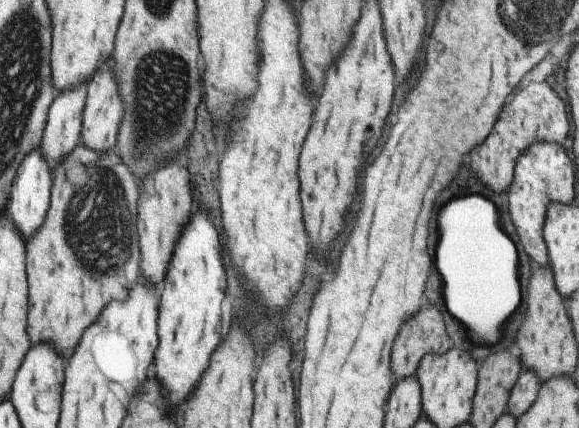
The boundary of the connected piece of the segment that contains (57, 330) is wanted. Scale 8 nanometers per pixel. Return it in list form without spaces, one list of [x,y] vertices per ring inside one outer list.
[[[79,143],[71,150],[71,153],[54,169],[53,179],[50,187],[50,200],[45,216],[45,221],[41,224],[39,230],[32,235],[28,242],[25,242],[25,263],[26,263],[26,284],[29,287],[29,303],[27,303],[27,335],[31,341],[31,346],[37,344],[49,344],[55,347],[55,351],[61,356],[64,352],[73,351],[77,347],[82,333],[93,324],[99,317],[104,307],[111,301],[117,300],[122,302],[126,299],[128,289],[135,284],[140,278],[140,251],[135,245],[137,241],[137,231],[135,231],[135,213],[137,213],[137,183],[131,179],[131,174],[125,169],[125,165],[117,159],[114,149],[111,152],[97,152],[87,150]]]

